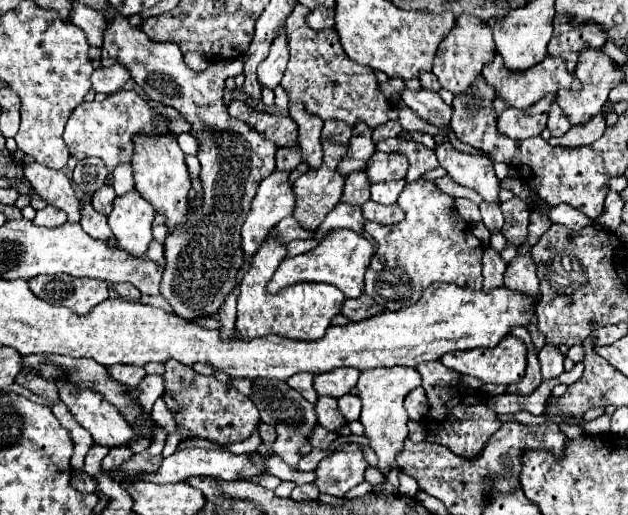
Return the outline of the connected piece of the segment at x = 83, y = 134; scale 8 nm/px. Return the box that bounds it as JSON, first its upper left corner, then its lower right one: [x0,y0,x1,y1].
[63,91,167,171]

